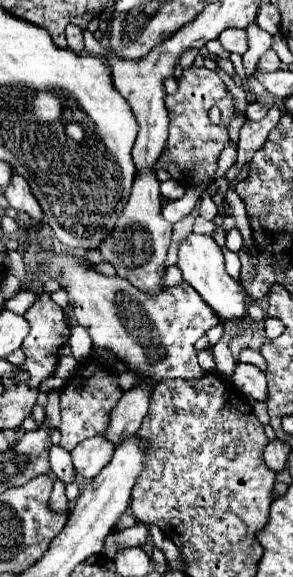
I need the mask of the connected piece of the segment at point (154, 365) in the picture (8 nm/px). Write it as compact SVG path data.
M53 255L47 273L69 295L77 325L85 327L97 349L109 349L139 381L159 383L163 379L199 379L205 371L197 363L193 343L211 327L219 325L217 315L205 305L189 283L179 283L159 295L145 295L121 277L107 277L87 269L85 259Z

